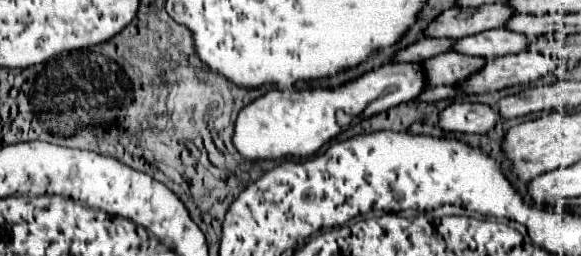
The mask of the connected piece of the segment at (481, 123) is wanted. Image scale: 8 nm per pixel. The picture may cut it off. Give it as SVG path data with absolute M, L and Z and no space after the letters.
M455 102L449 104L441 114L437 126L443 132L465 132L465 134L485 134L499 122L495 108L485 104Z

